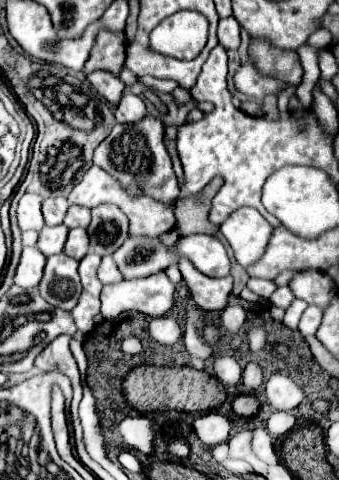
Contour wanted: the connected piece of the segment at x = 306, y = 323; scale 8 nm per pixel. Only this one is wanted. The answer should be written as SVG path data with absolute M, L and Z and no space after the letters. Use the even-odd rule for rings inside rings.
M310 304L310 306L304 310L304 314L302 314L302 320L300 320L298 330L302 332L304 338L306 338L306 336L312 336L312 334L316 334L316 330L318 330L318 326L320 326L320 320L322 320L322 308Z

